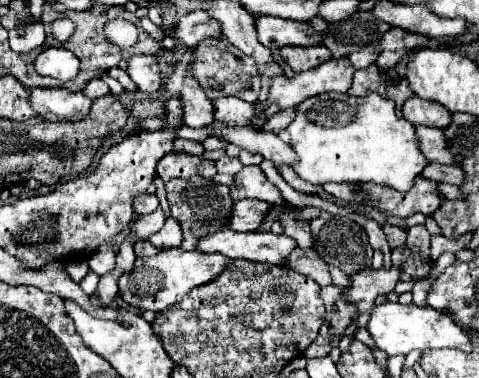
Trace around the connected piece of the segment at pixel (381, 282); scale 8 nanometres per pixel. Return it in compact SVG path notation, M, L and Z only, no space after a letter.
M378 269L378 271L360 271L350 277L352 287L344 289L344 297L348 297L360 311L370 311L378 295L390 295L400 281L400 269Z

